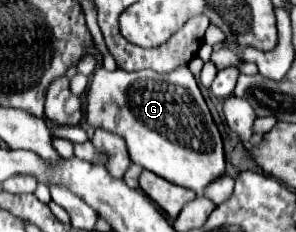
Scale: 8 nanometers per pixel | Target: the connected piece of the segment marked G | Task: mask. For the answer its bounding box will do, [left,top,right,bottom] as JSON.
[86,67,226,195]

